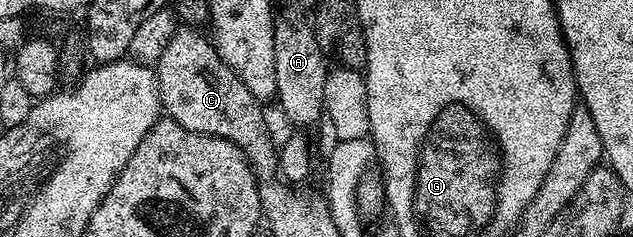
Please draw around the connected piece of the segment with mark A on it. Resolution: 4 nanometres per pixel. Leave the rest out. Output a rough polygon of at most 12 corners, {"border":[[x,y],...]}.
{"border":[[277,21],[275,101],[293,127],[324,114],[329,67],[311,25]]}

